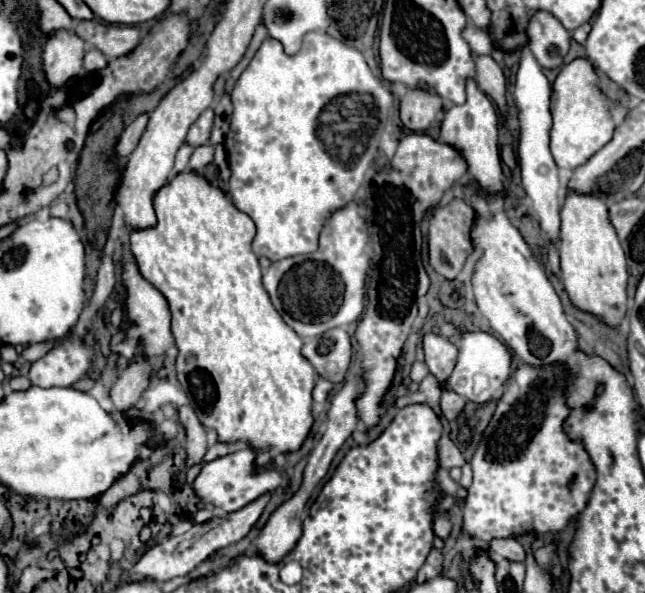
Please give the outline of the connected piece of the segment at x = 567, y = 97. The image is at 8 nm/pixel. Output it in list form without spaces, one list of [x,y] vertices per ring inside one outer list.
[[[574,59],[560,69],[552,87],[552,129],[550,151],[560,169],[576,169],[584,165],[596,151],[600,151],[614,133],[610,103],[598,89],[596,67],[590,59]]]

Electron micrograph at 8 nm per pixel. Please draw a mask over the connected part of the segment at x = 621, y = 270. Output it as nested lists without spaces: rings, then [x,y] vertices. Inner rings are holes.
[[[570,191],[562,207],[562,229],[560,229],[560,267],[562,283],[572,301],[580,311],[596,315],[610,327],[620,327],[626,315],[626,257],[620,247],[618,235],[608,219],[608,209],[602,199],[594,195],[578,195]]]

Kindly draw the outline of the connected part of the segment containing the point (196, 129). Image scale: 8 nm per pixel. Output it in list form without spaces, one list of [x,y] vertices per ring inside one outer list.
[[[206,109],[206,111],[196,119],[196,123],[190,127],[190,131],[188,131],[188,135],[186,135],[186,143],[188,143],[190,147],[206,145],[208,139],[210,139],[212,123],[214,123],[214,111],[212,111],[212,109]]]

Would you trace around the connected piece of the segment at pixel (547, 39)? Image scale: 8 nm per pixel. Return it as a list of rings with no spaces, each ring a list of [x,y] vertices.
[[[534,13],[528,21],[528,47],[542,67],[560,67],[570,47],[570,33],[552,13]]]

